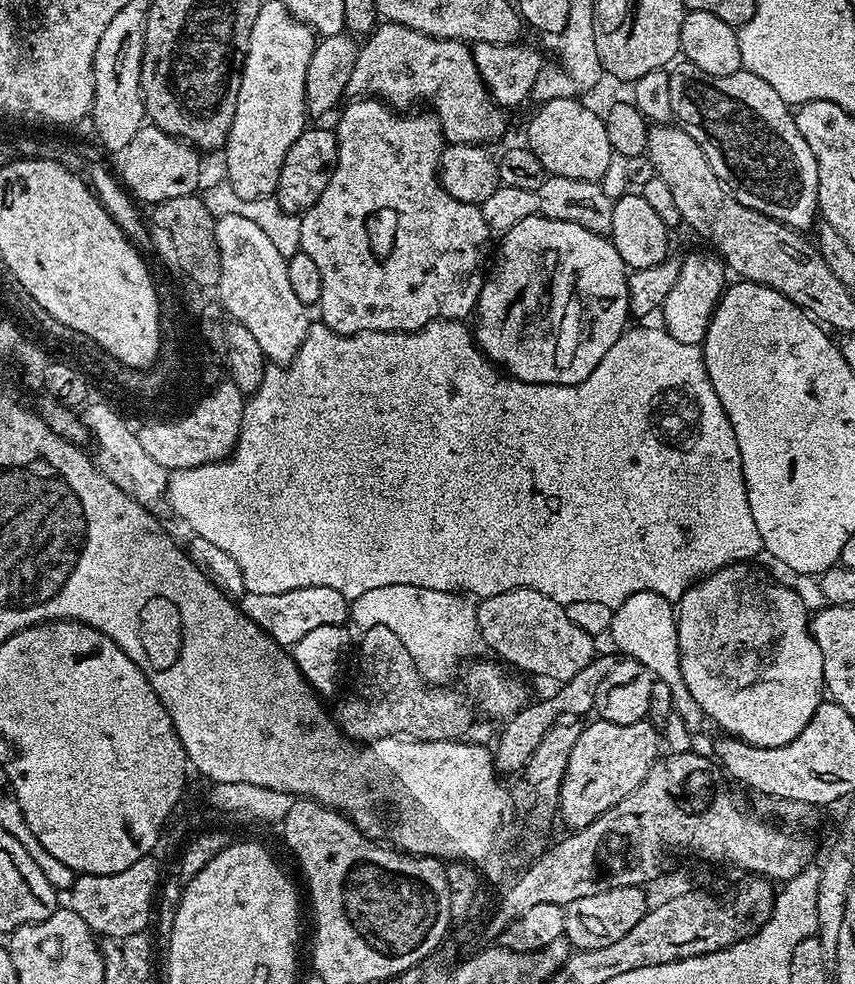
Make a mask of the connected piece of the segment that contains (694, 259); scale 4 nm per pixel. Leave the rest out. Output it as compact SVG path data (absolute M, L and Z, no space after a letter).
M694 252L681 259L679 278L660 307L660 315L664 318L663 327L672 338L687 345L703 343L712 315L726 291L726 274L724 262L713 253Z

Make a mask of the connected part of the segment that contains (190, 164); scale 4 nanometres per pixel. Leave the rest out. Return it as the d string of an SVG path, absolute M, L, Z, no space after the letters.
M148 122L140 127L138 134L134 134L134 138L130 138L130 142L126 142L126 146L119 152L118 176L123 187L137 201L145 200L148 206L155 206L167 199L197 191L196 187L200 184L200 159L201 153L192 145L175 140L173 136Z

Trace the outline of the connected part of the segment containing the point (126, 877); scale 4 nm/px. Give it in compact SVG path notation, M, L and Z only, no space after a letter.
M155 855L143 856L134 866L118 870L118 874L80 874L71 886L70 907L97 937L123 942L130 934L145 931L152 920L152 899L156 896L156 883L160 868Z

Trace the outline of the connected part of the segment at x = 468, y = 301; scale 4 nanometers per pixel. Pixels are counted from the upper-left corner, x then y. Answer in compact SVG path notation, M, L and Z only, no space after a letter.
M356 98L351 103L352 105L341 114L340 121L334 124L338 158L330 182L326 190L322 190L318 202L314 202L314 206L310 206L307 212L300 216L300 251L310 254L314 266L318 266L318 274L322 274L319 319L339 336L357 336L360 332L417 332L419 328L426 327L434 320L463 321L471 317L475 313L476 303L486 279L484 259L487 256L489 259L490 256L490 248L488 252L490 233L479 206L458 202L458 198L450 198L450 194L446 194L446 190L440 184L440 154L446 147L444 133L440 130L440 121L432 114L427 114L428 116L401 114L375 98Z

